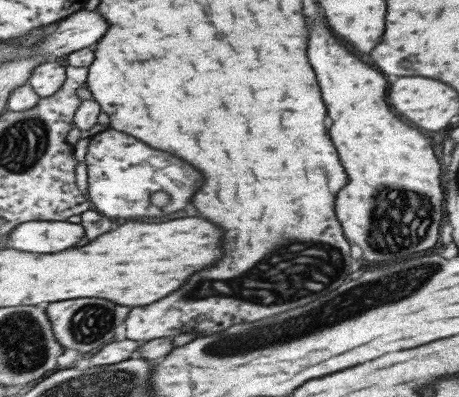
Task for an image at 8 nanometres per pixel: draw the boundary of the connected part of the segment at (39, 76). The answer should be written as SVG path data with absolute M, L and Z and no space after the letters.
M49 60L49 62L33 68L27 84L33 88L33 92L39 98L49 98L59 92L59 88L65 84L65 78L67 78L67 70L63 66L59 66L55 60Z

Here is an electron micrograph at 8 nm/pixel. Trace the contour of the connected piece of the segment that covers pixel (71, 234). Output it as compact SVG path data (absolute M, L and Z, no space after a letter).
M25 222L9 236L9 246L17 250L49 254L71 248L79 242L83 230L71 222Z

